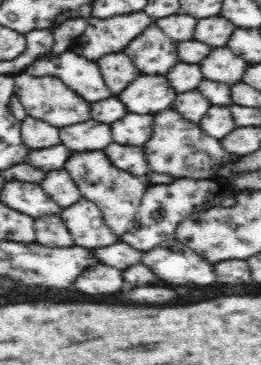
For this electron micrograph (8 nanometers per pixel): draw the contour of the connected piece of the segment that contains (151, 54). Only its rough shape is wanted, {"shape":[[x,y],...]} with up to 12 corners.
{"shape":[[155,23],[124,53],[142,74],[166,75],[178,63],[176,42]]}

